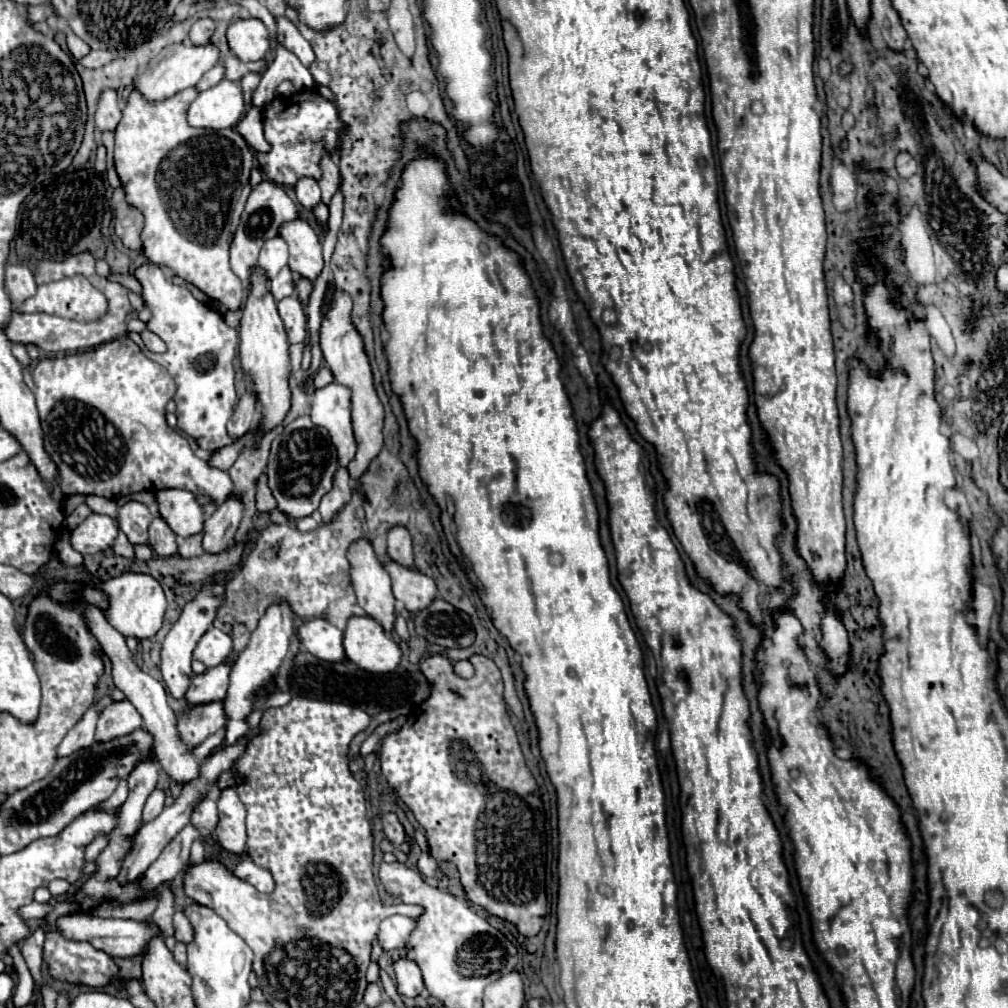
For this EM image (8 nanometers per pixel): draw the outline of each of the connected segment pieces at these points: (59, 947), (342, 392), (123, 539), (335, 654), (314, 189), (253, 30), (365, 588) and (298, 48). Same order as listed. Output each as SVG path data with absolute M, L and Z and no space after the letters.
M49 929L45 933L43 961L47 963L47 971L53 979L69 981L69 983L77 983L77 985L87 985L87 987L95 987L95 989L105 987L119 973L119 967L115 965L111 955L107 955L105 951L97 951L91 943L69 941L57 929Z
M329 383L321 389L315 389L313 401L311 401L311 421L329 431L331 443L337 449L339 465L347 467L347 463L355 457L355 451L357 451L353 429L351 429L351 391L349 391L349 387L345 387L341 383Z
M119 531L119 535L115 537L115 541L113 541L113 551L115 551L117 555L121 555L121 557L127 557L127 559L133 559L133 557L135 557L133 545L129 543L129 539L127 539L127 535L125 535L123 531Z
M313 619L299 627L299 639L303 647L323 661L329 663L343 663L345 647L343 647L343 631L331 625L327 619Z
M301 177L297 183L295 183L295 195L297 195L297 201L305 207L305 209L313 209L319 201L321 201L321 189L317 185L315 179L311 177Z
M239 19L227 29L231 51L245 63L265 59L271 49L269 39L269 31L259 19Z
M365 537L353 541L351 547L349 547L347 559L349 559L349 565L351 565L351 583L353 583L355 593L357 593L357 603L365 609L365 613L369 617L377 619L387 633L391 633L393 623L395 623L395 597L393 597L393 591L391 591L389 573L385 571L383 561L379 559L373 543Z
M287 17L277 19L277 41L285 49L295 53L305 67L309 67L315 61L315 53L313 53L309 41L303 39L303 35L297 31L297 27Z

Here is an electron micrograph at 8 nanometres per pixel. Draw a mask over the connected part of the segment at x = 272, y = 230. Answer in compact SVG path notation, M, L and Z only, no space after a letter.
M261 181L257 187L253 187L249 199L247 199L247 205L245 205L245 211L241 215L241 223L233 235L233 241L231 241L231 249L229 249L229 261L231 261L231 269L235 271L235 275L243 281L243 287L247 287L247 279L249 279L249 273L255 269L257 265L257 257L259 257L259 249L261 245L275 237L281 229L283 223L287 221L295 221L299 217L299 207L297 203L291 199L289 191L283 187L283 185L277 185L273 181Z

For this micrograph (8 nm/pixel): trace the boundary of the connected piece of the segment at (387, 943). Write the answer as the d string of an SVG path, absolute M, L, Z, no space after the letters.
M391 915L381 923L377 937L385 951L393 951L393 949L405 951L413 929L415 929L415 919L405 915Z

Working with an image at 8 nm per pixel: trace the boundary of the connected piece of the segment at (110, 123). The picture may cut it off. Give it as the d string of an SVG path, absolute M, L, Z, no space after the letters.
M105 89L99 97L95 125L99 131L107 131L107 129L115 129L119 121L121 121L121 107L119 107L119 99L117 99L117 91Z

